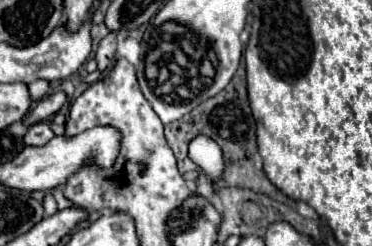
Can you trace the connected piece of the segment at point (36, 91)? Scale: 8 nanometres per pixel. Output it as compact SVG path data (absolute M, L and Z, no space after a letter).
M45 79L33 81L33 83L29 83L29 91L35 101L41 101L49 93L49 81L45 81Z

